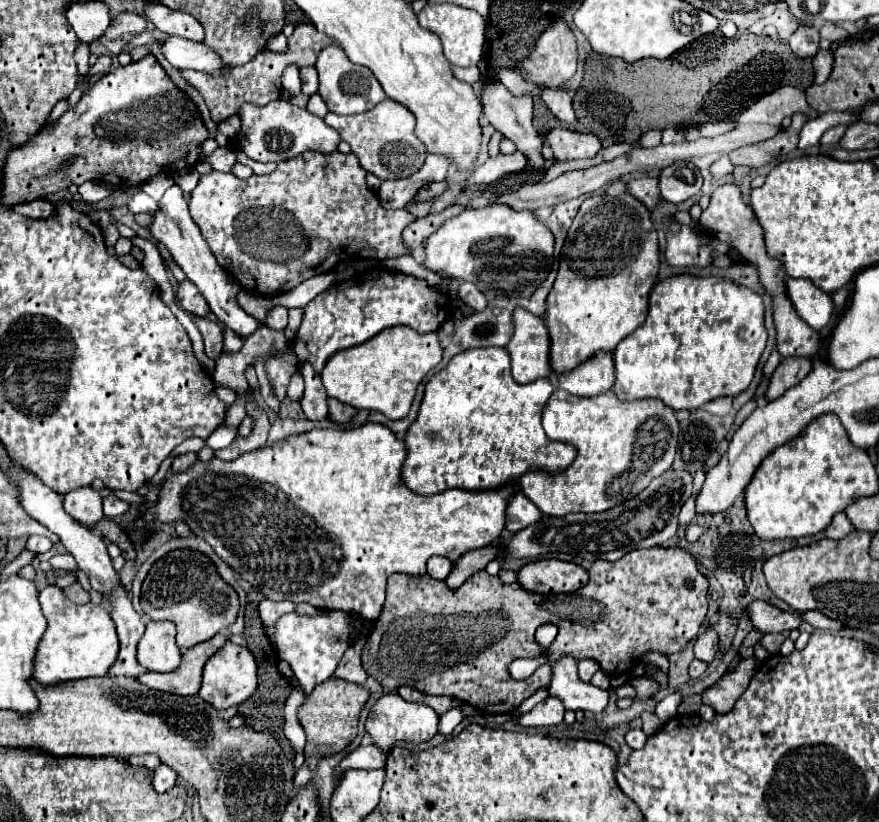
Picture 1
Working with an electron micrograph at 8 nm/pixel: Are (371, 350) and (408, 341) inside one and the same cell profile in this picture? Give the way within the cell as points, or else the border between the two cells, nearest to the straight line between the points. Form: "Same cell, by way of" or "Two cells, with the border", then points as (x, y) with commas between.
Same cell, by way of (397, 359)

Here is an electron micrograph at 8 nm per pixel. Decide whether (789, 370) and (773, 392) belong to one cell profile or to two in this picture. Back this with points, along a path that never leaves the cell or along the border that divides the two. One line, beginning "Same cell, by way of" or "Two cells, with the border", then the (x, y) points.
Same cell, by way of (776, 386)

